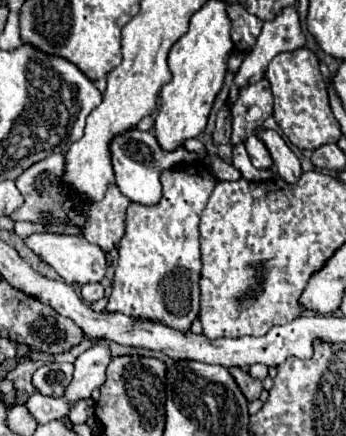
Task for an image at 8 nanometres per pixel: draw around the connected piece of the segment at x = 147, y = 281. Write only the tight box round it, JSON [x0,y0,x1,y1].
[106,162,218,332]

